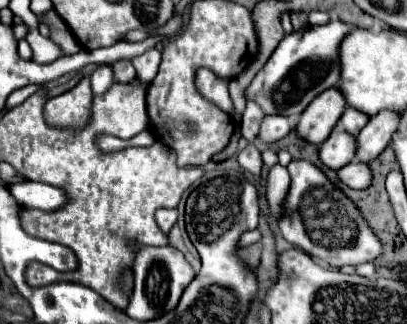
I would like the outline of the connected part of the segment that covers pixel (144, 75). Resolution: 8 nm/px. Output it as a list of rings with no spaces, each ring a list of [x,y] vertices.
[[[149,49],[143,55],[133,57],[131,63],[133,63],[135,71],[137,71],[137,79],[141,83],[151,83],[153,77],[155,77],[155,73],[157,73],[159,61],[161,61],[161,53],[157,49]]]

